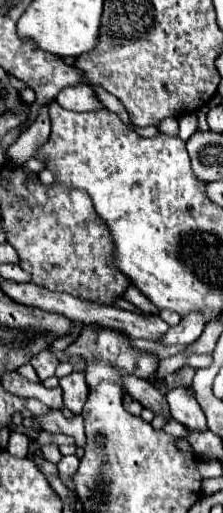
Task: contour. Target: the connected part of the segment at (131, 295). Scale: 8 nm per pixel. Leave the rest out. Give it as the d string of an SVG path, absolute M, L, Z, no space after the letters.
M128 286L126 288L126 292L124 292L124 298L128 300L128 302L132 302L138 310L142 310L144 314L158 314L160 310L140 292L140 290L136 290L134 286Z

